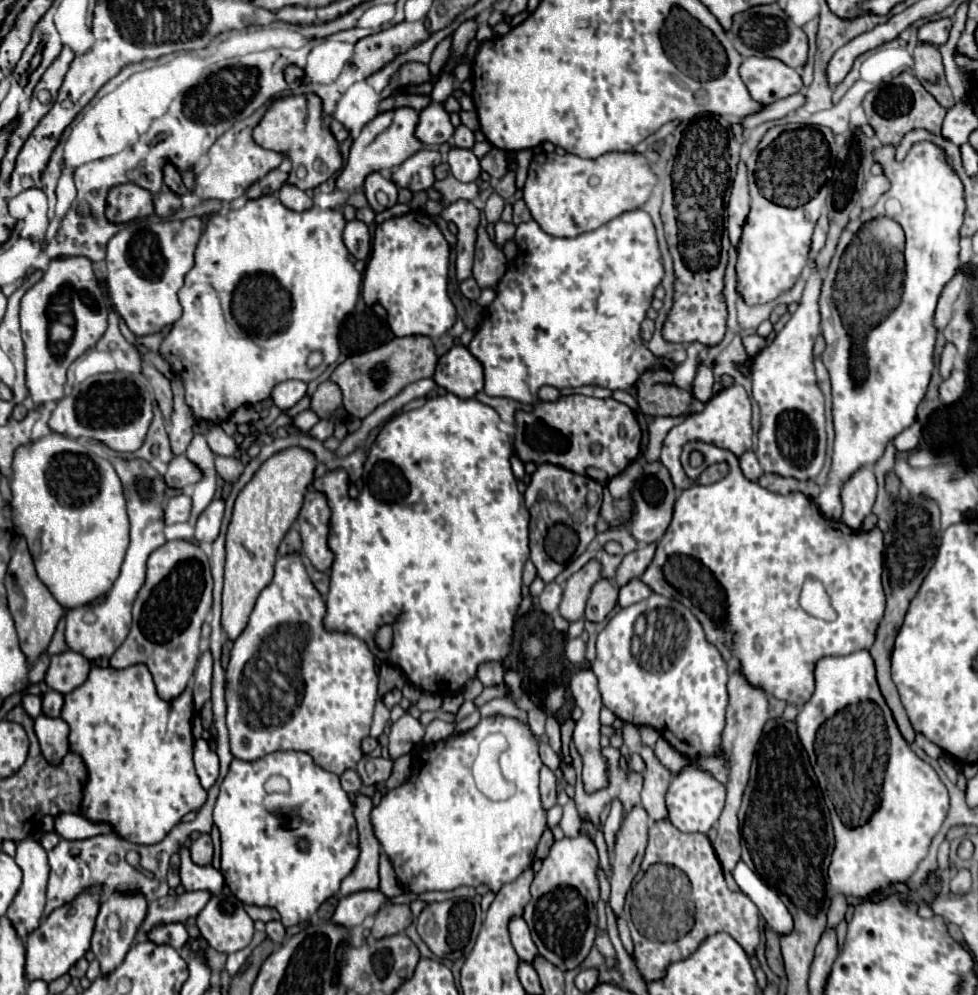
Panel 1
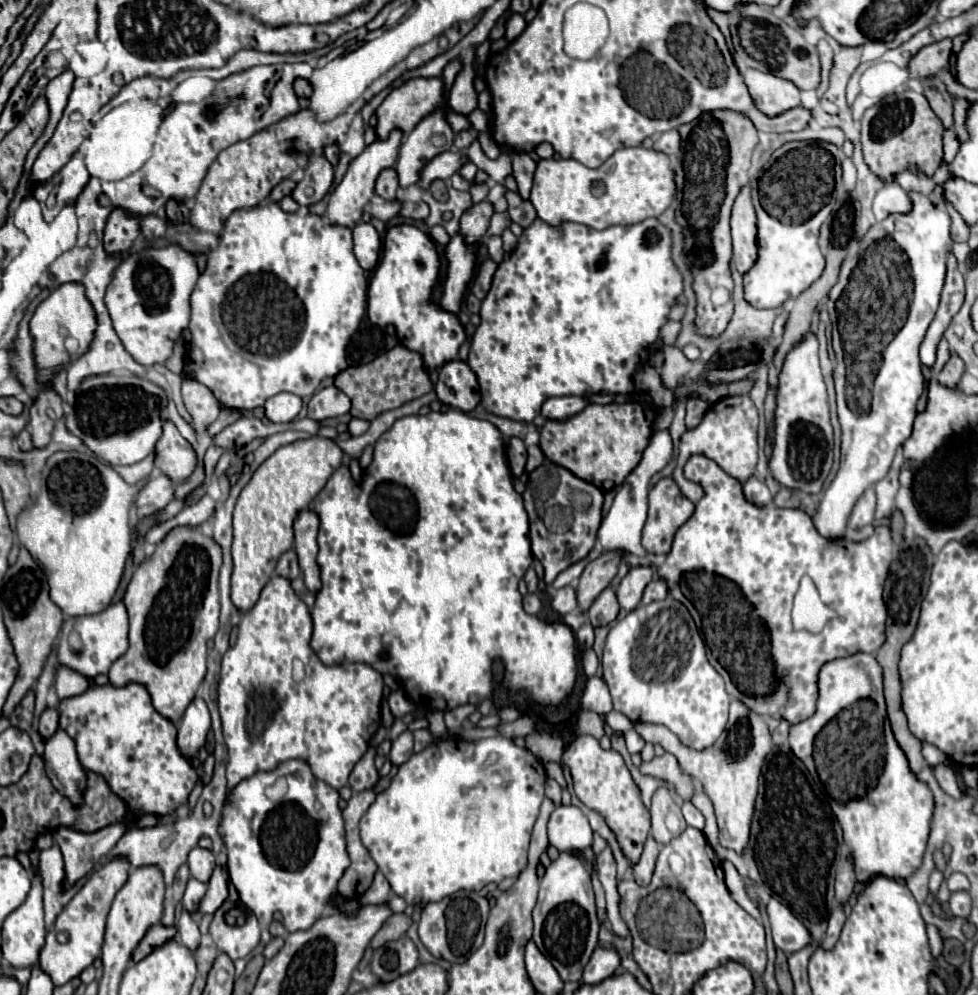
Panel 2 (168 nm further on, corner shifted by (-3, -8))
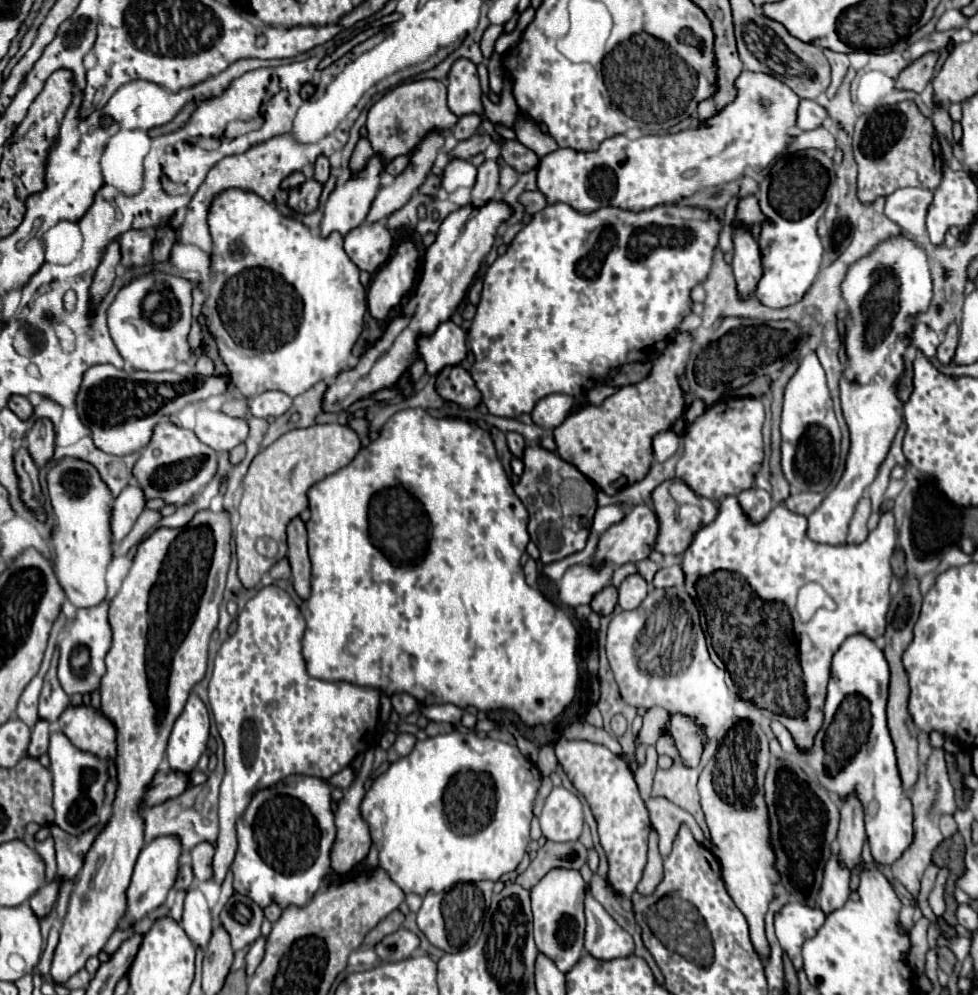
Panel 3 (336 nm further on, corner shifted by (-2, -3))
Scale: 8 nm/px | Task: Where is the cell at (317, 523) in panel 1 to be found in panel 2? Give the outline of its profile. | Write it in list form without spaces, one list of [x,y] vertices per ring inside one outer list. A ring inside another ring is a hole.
[[[310,508],[302,510],[294,520],[294,546],[300,560],[300,570],[304,572],[304,582],[312,592],[318,592],[322,586],[320,566],[316,562],[318,528],[320,528],[320,518]]]

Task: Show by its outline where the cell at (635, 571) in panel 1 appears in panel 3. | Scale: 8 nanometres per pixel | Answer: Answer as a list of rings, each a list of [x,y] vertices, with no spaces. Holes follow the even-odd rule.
[[[635,573],[635,575],[629,575],[621,587],[619,587],[619,607],[623,611],[631,611],[631,609],[637,609],[641,605],[641,601],[647,597],[647,581]]]

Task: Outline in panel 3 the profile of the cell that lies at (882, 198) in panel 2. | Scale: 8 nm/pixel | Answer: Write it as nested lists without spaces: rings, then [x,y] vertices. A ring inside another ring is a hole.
[[[921,187],[897,189],[885,199],[885,215],[915,237],[925,237],[925,217],[933,191]]]

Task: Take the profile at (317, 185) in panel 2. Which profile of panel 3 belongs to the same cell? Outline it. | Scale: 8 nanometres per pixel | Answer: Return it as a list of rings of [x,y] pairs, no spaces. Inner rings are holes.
[[[309,179],[301,187],[289,191],[287,205],[299,214],[313,213],[319,207],[319,195],[321,185],[315,179]]]

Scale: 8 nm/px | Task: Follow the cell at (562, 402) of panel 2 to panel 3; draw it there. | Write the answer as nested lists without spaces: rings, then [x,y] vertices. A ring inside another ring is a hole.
[[[553,393],[553,395],[537,401],[537,405],[531,413],[531,419],[541,429],[555,429],[557,425],[561,425],[565,421],[565,417],[569,415],[569,409],[573,405],[575,405],[573,397]]]

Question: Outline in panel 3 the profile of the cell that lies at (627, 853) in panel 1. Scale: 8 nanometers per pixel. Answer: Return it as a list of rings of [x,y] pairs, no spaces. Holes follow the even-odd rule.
[[[651,831],[649,837],[649,859],[647,859],[647,867],[643,871],[643,879],[637,885],[637,893],[639,895],[649,895],[653,893],[653,889],[657,889],[657,885],[661,883],[663,877],[663,859],[657,851],[657,833]]]

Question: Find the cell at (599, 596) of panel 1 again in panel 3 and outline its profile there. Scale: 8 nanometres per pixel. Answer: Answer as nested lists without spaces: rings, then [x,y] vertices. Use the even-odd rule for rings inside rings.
[[[613,585],[599,591],[591,601],[591,609],[599,615],[611,615],[615,605],[617,605],[617,589]]]

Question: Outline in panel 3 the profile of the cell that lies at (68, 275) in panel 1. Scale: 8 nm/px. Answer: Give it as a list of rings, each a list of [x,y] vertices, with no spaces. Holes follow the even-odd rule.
[[[37,419],[31,431],[27,433],[27,443],[29,443],[29,453],[33,463],[37,467],[45,467],[51,461],[53,449],[55,449],[55,433],[53,433],[51,421]]]

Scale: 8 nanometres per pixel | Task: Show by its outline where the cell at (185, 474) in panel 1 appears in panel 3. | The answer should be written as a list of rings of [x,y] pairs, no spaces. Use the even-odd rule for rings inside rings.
[[[131,485],[119,493],[119,497],[113,499],[113,513],[111,513],[111,541],[113,545],[119,543],[133,527],[135,519],[145,507],[143,491],[137,485]]]

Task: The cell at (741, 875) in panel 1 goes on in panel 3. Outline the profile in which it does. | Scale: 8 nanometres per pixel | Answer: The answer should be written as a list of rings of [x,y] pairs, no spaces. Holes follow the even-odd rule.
[[[799,894],[792,898],[790,895],[789,903],[775,917],[777,939],[783,947],[783,951],[791,957],[797,971],[803,967],[801,951],[805,939],[811,939],[825,921],[825,913],[821,913],[819,907],[809,909],[805,898],[802,900],[800,897]]]

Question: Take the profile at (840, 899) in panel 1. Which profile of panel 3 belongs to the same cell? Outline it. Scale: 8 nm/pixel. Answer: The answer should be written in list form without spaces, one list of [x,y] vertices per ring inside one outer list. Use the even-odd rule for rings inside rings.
[[[849,795],[841,803],[841,821],[839,821],[839,833],[837,833],[837,847],[839,847],[839,859],[845,867],[855,869],[861,847],[865,837],[865,821],[863,821],[863,805],[855,795]]]

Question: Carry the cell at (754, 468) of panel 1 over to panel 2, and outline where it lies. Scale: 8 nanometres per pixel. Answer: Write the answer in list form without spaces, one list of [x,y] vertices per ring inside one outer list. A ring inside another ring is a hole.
[[[750,476],[750,478],[744,482],[744,496],[746,496],[750,502],[758,504],[758,506],[772,504],[772,494],[770,494],[768,486],[766,486],[762,480],[758,480],[756,476]]]

